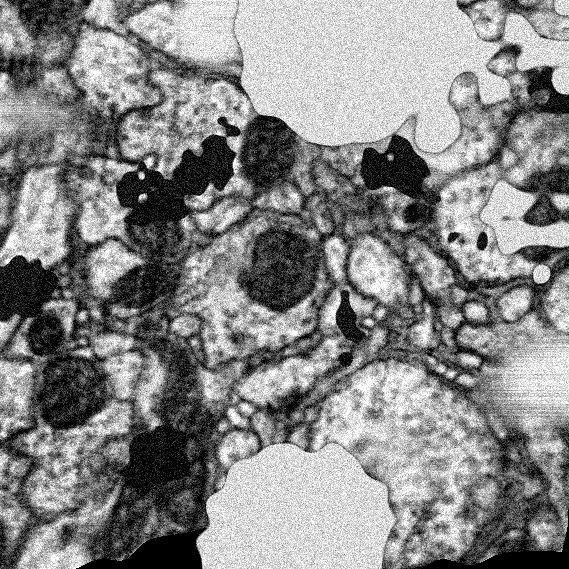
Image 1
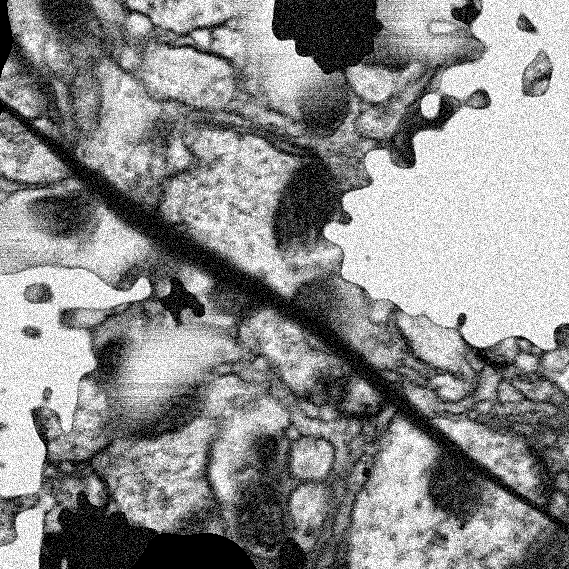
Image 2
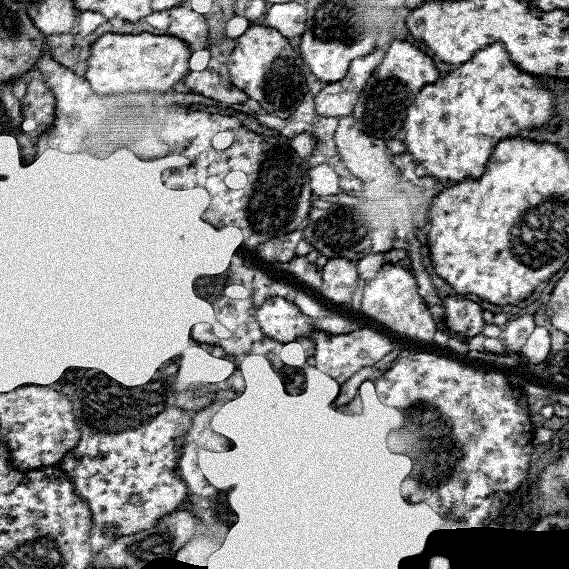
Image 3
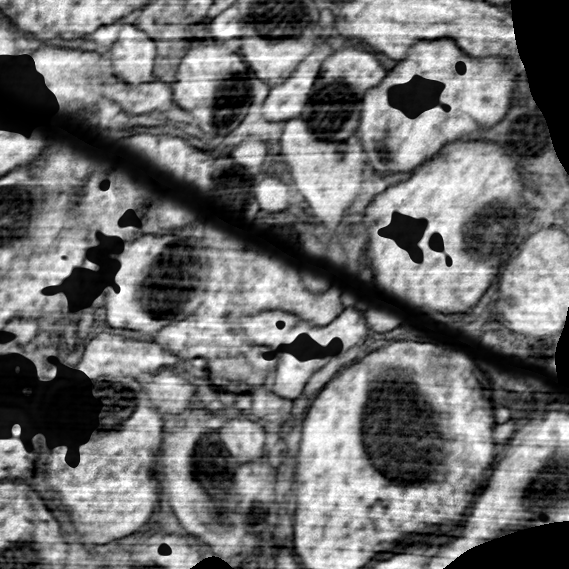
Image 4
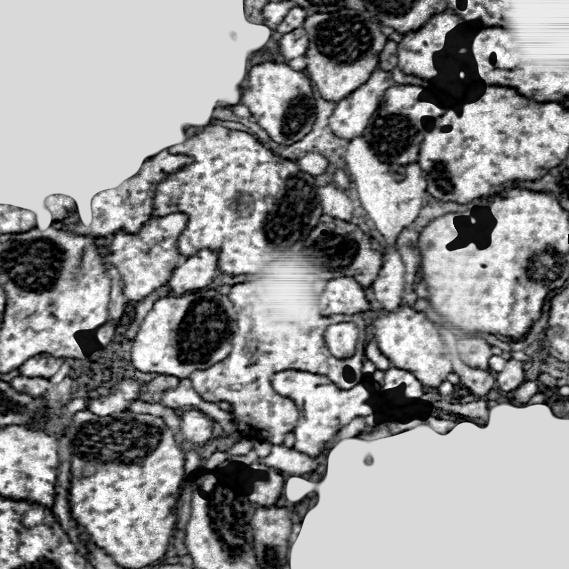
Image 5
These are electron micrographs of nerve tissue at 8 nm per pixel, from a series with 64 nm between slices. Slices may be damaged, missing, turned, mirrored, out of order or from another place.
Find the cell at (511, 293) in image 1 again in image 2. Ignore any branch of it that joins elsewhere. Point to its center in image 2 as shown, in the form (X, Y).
(555, 359)

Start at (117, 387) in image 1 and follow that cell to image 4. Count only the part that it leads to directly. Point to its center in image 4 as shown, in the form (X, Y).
(170, 394)

